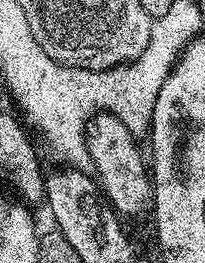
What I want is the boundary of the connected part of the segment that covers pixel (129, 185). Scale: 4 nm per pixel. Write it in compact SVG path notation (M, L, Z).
M94 114L85 128L85 147L89 153L92 173L108 205L126 219L139 217L141 209L144 206L146 209L151 198L151 170L146 159L145 162L141 159L137 142L134 134L113 114Z

